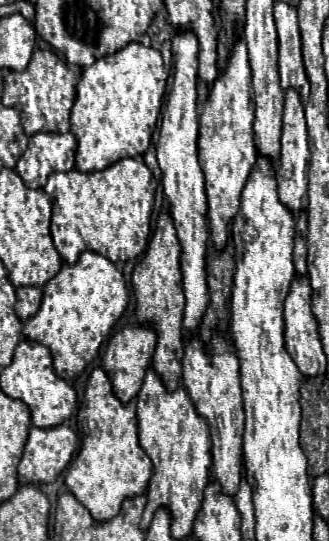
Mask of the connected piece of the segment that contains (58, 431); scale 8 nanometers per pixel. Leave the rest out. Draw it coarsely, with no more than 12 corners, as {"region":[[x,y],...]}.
{"region":[[66,426],[30,428],[18,474],[54,482],[78,436]]}

